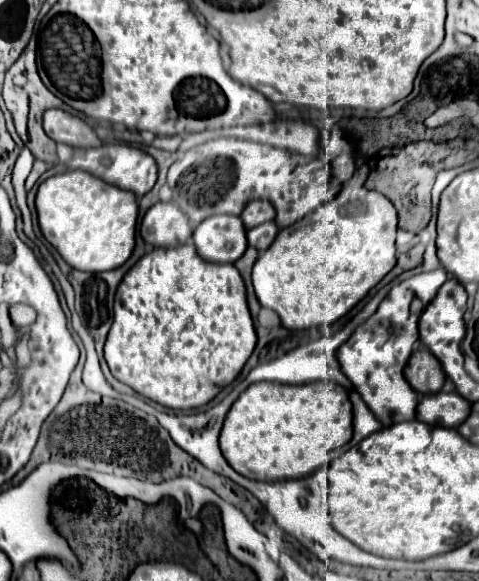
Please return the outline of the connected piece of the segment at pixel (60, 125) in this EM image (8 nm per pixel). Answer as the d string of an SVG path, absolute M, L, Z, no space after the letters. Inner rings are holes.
M48 109L44 113L44 131L58 143L66 143L70 147L98 147L100 139L82 119L62 111Z

